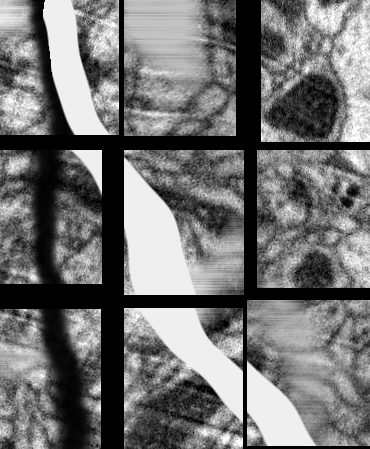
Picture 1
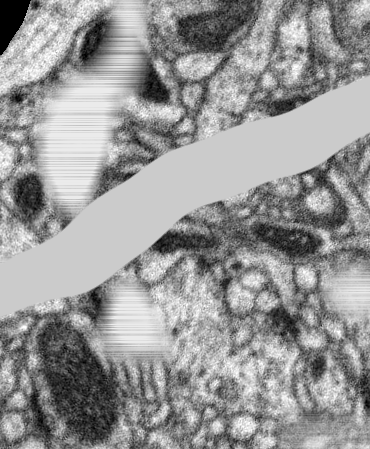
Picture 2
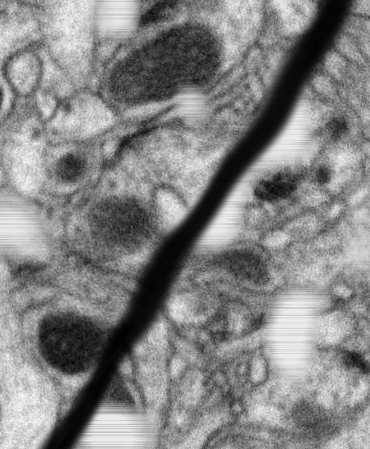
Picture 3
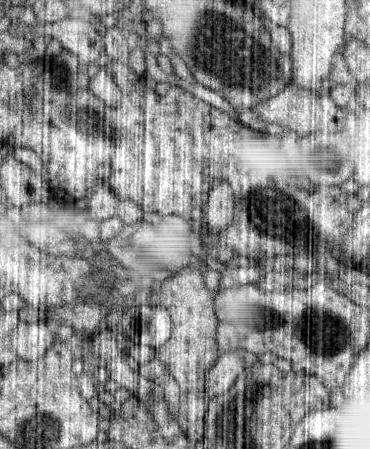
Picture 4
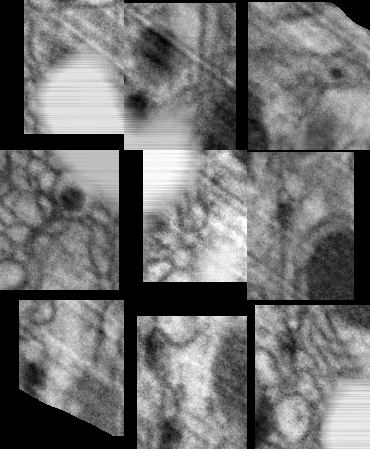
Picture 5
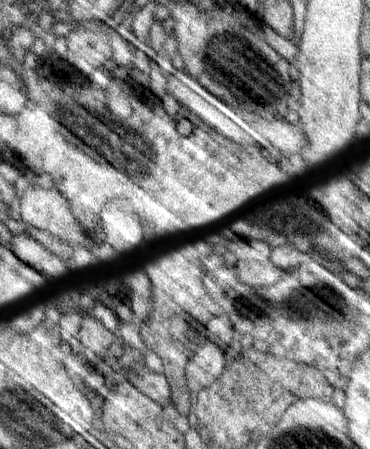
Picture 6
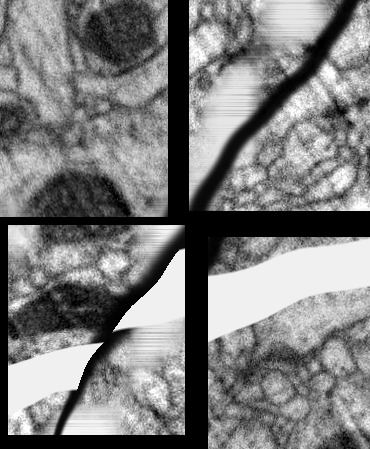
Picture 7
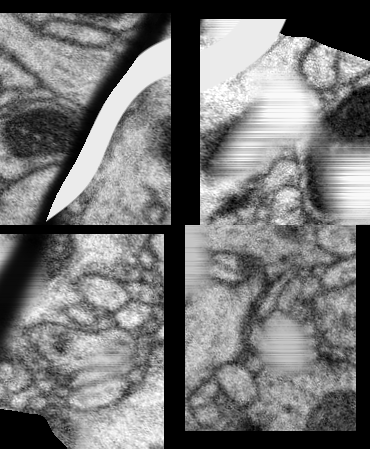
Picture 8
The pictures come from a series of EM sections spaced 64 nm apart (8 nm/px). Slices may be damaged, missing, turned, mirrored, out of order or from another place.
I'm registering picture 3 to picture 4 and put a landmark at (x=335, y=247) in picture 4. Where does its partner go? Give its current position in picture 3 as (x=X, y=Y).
(x=46, y=254)

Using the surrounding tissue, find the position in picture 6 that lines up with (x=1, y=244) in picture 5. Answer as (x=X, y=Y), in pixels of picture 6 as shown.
(x=50, y=333)

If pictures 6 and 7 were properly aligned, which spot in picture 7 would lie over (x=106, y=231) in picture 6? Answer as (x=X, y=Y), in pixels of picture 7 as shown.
(x=257, y=153)

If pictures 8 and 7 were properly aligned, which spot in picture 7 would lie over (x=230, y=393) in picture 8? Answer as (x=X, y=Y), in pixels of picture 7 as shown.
(x=348, y=351)

